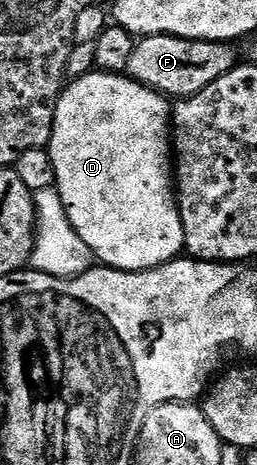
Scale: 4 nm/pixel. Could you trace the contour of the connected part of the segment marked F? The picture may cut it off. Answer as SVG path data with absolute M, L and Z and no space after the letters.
M155 35L140 38L131 51L128 76L149 89L156 89L166 99L190 97L203 87L215 83L227 71L239 64L239 53L232 44L224 41L192 41L171 35Z

